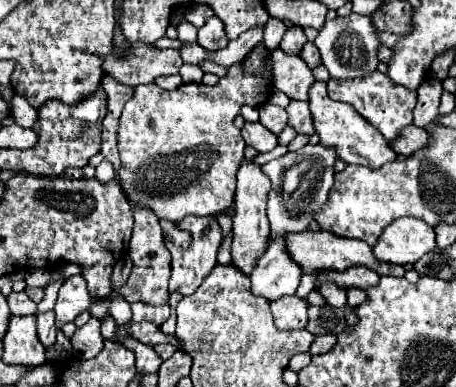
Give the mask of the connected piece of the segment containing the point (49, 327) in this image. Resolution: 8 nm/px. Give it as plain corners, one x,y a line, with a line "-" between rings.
54,311
38,313
38,337
46,347
50,347
56,341
56,323
54,323
54,319
56,319

